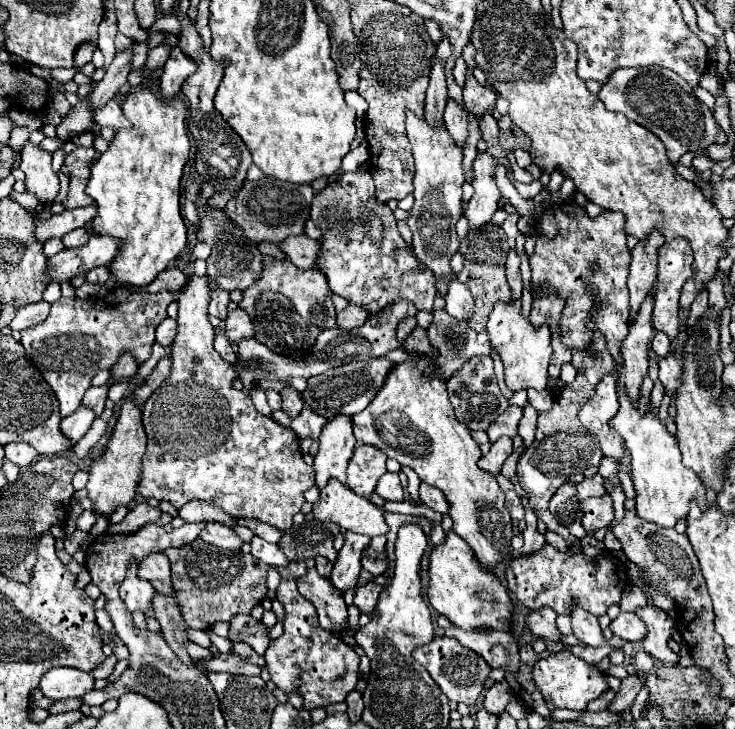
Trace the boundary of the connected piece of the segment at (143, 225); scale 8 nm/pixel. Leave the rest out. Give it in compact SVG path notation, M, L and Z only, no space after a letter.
M136 89L124 99L122 111L132 123L132 129L118 131L108 151L94 161L94 165L90 167L86 193L94 199L98 211L92 221L94 233L122 241L116 257L108 265L116 287L146 287L156 279L158 273L162 273L172 261L176 261L176 257L186 249L188 241L186 225L180 215L180 177L190 153L190 137L184 123L186 103L182 97L164 101L150 89Z

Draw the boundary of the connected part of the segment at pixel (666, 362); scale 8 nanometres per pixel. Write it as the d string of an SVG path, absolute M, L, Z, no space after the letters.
M668 355L658 361L660 365L660 381L664 385L666 395L674 395L676 389L680 387L680 375L684 367L684 359L678 355Z

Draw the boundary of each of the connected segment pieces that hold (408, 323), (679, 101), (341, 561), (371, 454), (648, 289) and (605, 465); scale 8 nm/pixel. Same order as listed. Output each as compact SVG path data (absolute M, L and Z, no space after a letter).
M414 317L402 319L402 321L398 323L398 327L396 327L396 339L398 339L400 343L404 343L404 339L412 333L414 327L416 327L416 319L414 319Z
M638 67L638 69L620 69L608 83L602 85L598 99L608 111L622 113L630 121L652 131L666 147L668 159L676 165L680 157L688 151L702 153L714 143L718 135L718 125L710 109L694 95L694 91L676 75L674 71L662 67Z
M346 535L346 543L338 553L338 559L334 561L334 569L330 573L330 583L336 591L346 593L348 589L354 589L360 579L360 559L364 549L368 547L370 537L368 535Z
M356 445L354 455L348 463L346 485L362 497L370 497L378 479L386 473L386 455L368 445Z
M650 235L644 243L638 243L632 249L632 263L628 275L630 289L630 323L636 319L636 313L642 301L654 291L654 281L658 275L658 249L664 239L660 235Z
M604 457L602 459L602 463L600 463L600 471L598 471L604 479L612 479L612 477L616 477L616 473L618 473L618 467L616 467L616 461L612 459L612 457Z

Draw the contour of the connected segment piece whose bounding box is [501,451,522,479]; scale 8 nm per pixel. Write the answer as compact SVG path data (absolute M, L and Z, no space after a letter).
M513 451L512 455L505 461L501 474L511 479L516 474L517 462L522 451Z

